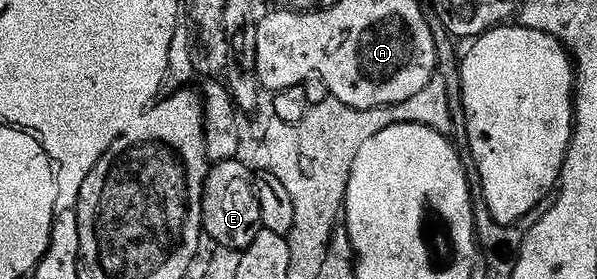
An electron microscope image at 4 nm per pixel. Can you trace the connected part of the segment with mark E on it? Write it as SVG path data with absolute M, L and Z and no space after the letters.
M238 160L216 161L209 166L202 196L202 228L205 236L223 249L247 249L262 227L260 203L254 190L254 177Z

